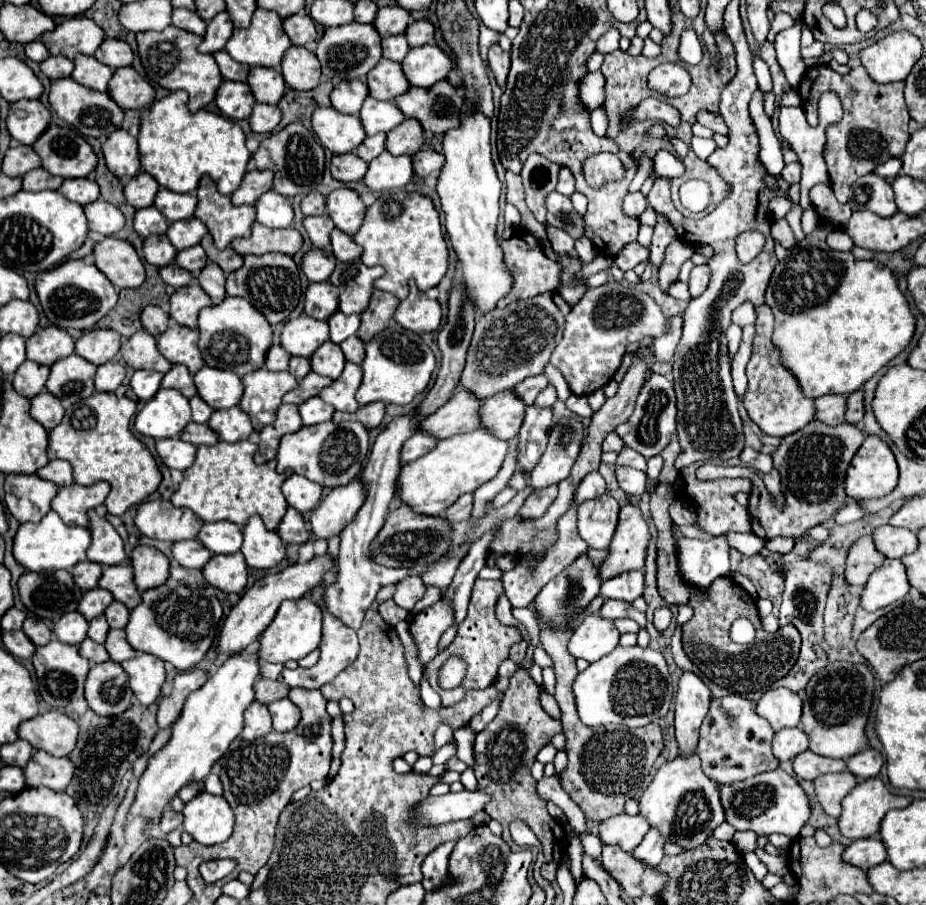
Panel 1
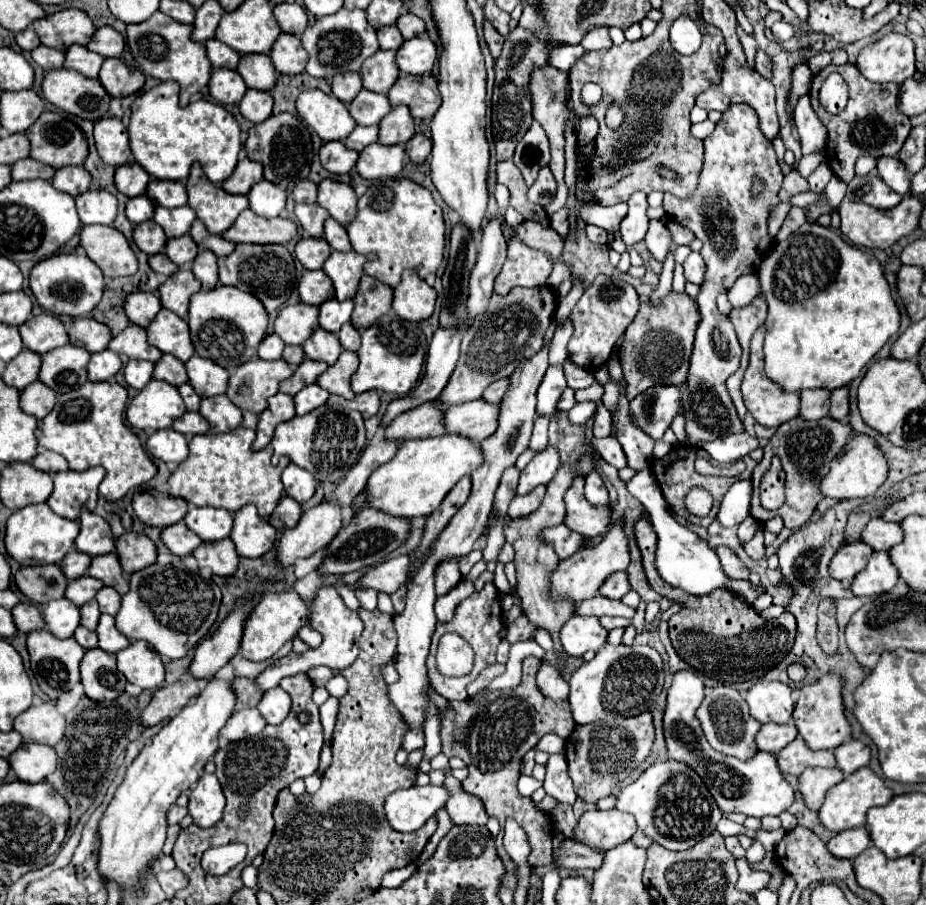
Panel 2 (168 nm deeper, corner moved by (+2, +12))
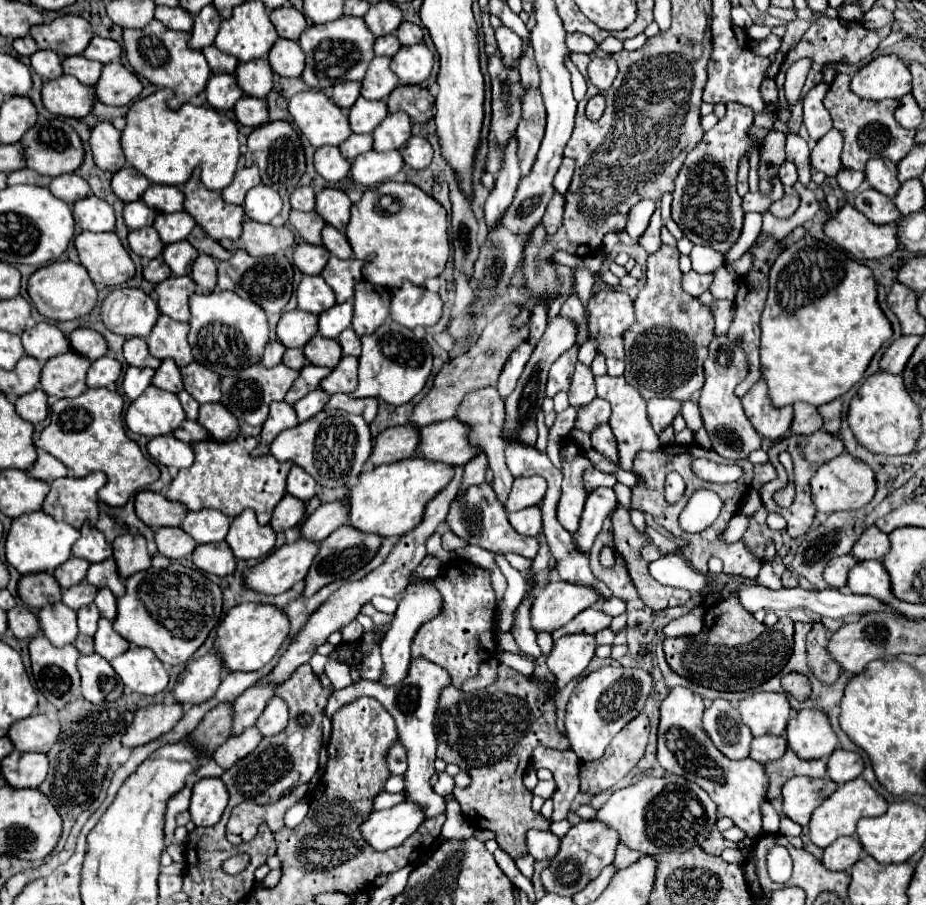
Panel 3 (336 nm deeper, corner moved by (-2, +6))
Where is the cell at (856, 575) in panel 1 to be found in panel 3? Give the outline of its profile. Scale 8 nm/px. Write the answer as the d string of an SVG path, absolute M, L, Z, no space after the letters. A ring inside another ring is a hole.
M841 555L841 557L835 557L827 563L827 569L823 573L825 581L835 587L835 589L845 589L847 587L847 577L849 577L849 571L851 567L857 563L857 559L853 555Z

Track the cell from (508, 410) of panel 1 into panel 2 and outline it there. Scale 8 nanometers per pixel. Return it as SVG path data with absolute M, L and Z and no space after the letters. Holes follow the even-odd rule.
M483 399L451 405L445 409L445 433L481 443L497 429L497 417L499 405L491 405Z

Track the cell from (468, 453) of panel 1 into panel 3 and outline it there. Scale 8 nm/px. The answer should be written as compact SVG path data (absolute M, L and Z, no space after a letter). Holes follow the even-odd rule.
M409 457L397 463L379 465L371 473L361 473L359 481L349 489L351 515L349 523L359 531L379 533L383 537L405 535L413 531L425 515L427 503L441 493L455 477L455 465L437 463L423 457Z

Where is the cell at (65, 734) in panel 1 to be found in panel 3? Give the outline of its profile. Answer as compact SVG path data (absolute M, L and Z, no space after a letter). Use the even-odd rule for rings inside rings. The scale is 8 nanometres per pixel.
M39 713L13 723L9 729L9 739L19 751L47 753L57 743L59 731L61 723L57 719L49 719L47 715Z

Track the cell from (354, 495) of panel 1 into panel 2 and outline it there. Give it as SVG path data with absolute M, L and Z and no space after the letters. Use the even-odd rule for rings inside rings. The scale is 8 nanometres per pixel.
M319 503L305 511L293 529L285 529L275 551L275 563L279 567L289 567L301 557L311 557L315 551L329 545L335 533L341 529L343 513L339 505Z

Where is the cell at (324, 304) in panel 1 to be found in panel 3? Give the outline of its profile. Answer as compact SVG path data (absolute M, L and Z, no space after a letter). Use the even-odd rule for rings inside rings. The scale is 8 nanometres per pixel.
M305 275L297 287L297 301L299 301L299 309L319 315L335 305L335 293L325 283L323 277L307 277Z

